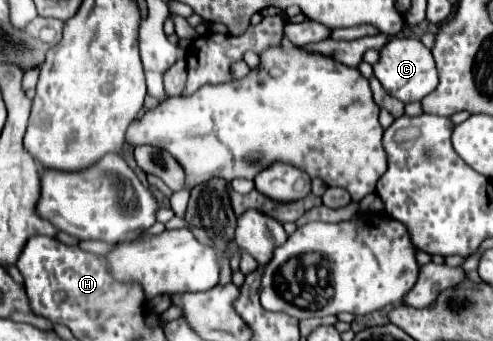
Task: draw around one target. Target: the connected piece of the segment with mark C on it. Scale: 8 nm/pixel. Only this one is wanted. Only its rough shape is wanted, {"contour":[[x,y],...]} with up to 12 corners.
{"contour":[[392,38],[374,76],[404,104],[438,86],[432,52],[420,40]]}

